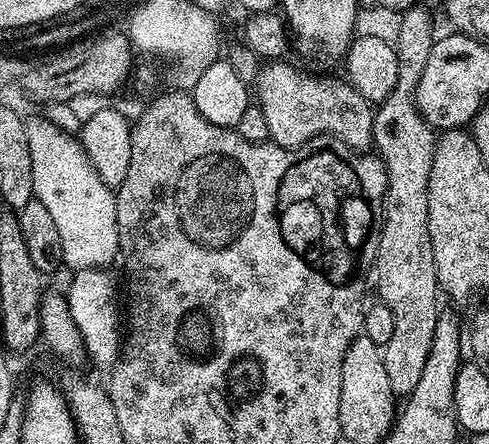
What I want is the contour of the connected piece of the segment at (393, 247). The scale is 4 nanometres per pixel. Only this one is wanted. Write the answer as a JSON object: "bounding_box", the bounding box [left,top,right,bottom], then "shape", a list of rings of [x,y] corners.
{"bounding_box":[372,84,439,355],"shape":[[[397,84],[373,117],[372,142],[379,147],[377,151],[388,177],[373,276],[383,301],[389,300],[393,315],[393,329],[383,347],[389,355],[428,355],[439,312],[435,307],[439,292],[437,267],[427,221],[427,181],[435,135],[417,112],[415,94],[416,88],[401,89]]]}

